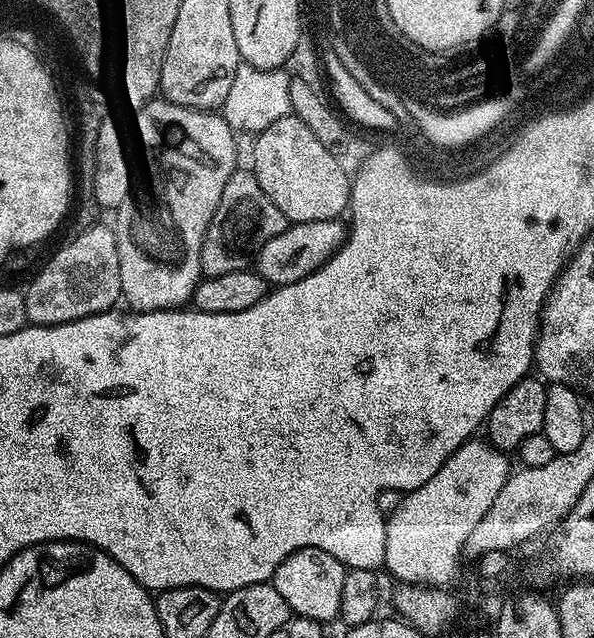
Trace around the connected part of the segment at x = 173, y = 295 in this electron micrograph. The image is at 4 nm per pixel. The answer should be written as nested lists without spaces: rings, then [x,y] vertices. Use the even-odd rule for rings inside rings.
[[[158,96],[155,97],[153,102],[146,103],[145,106],[141,107],[137,111],[138,114],[138,158],[136,154],[136,161],[133,163],[132,166],[132,173],[130,176],[130,191],[128,192],[128,196],[124,196],[124,200],[122,201],[119,206],[116,208],[116,213],[118,214],[114,218],[114,222],[112,221],[112,229],[114,235],[116,236],[116,252],[118,253],[118,259],[120,260],[120,284],[122,285],[122,298],[125,301],[130,301],[135,311],[141,312],[144,310],[172,310],[175,308],[182,308],[187,305],[193,299],[194,290],[198,287],[200,279],[203,277],[202,273],[202,261],[200,260],[200,252],[202,251],[202,245],[204,244],[204,236],[208,232],[208,224],[212,220],[212,216],[216,212],[216,208],[220,204],[220,198],[224,196],[224,186],[228,184],[228,180],[234,174],[235,170],[239,169],[240,162],[238,162],[238,142],[234,139],[234,132],[236,132],[235,127],[230,124],[223,117],[221,113],[218,112],[211,112],[209,109],[206,108],[199,108],[197,106],[192,106],[189,104],[183,104],[177,100],[171,100],[169,97],[166,96]]]

